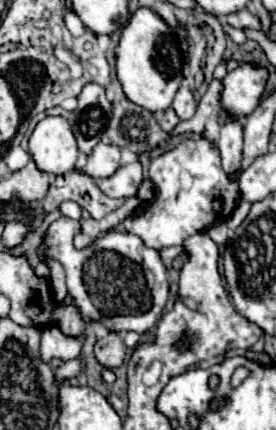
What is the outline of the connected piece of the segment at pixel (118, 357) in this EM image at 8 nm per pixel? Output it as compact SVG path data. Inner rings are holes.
M108 332L108 336L96 340L94 344L94 354L98 358L98 362L104 368L118 368L124 362L124 354L126 354L126 346L122 342L122 334L118 332Z

